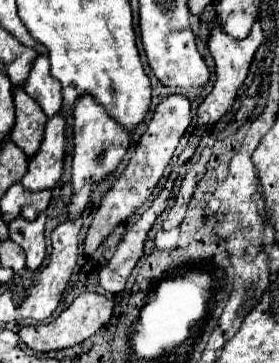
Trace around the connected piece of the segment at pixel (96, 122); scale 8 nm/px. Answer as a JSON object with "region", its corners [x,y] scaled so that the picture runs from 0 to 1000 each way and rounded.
{"region":[[[294,262],[280,267],[272,289],[265,289],[265,449],[258,449],[258,510],[265,526],[280,526],[308,499],[366,499],[387,477],[401,477],[452,410],[466,399],[466,372],[459,361],[416,333],[401,328],[380,300],[344,284],[344,273],[330,262]]]}

